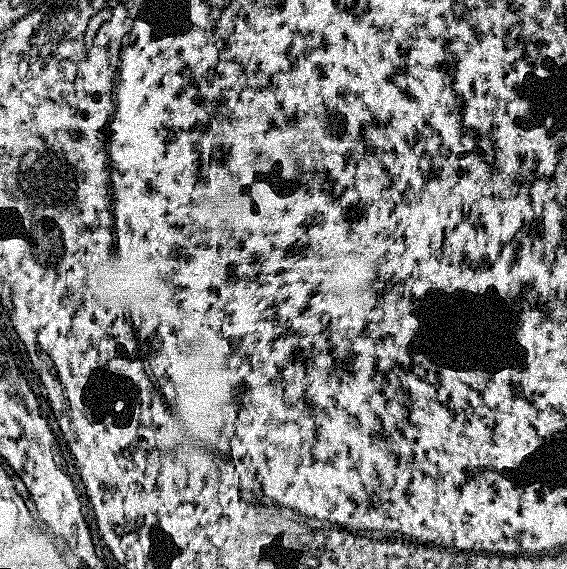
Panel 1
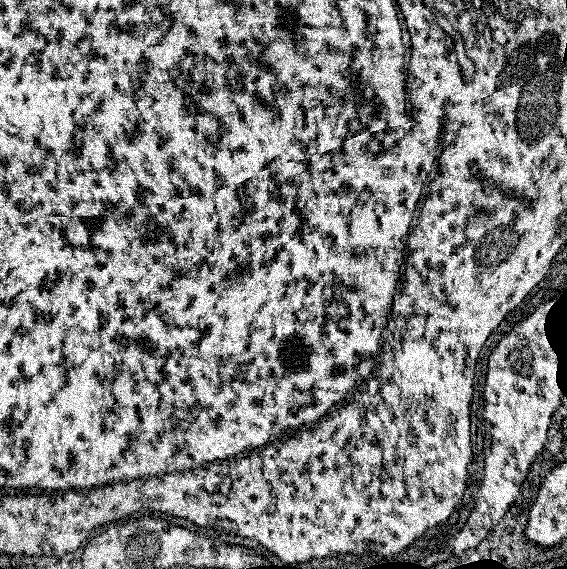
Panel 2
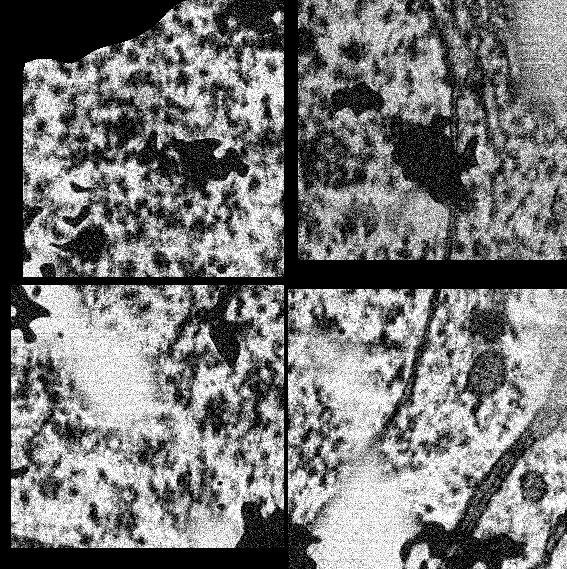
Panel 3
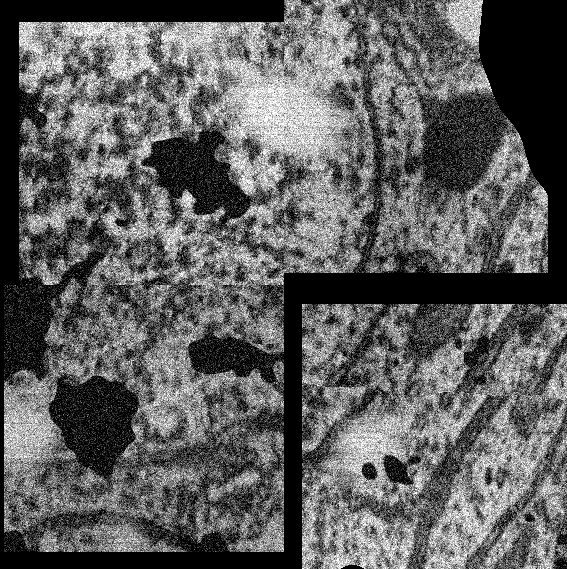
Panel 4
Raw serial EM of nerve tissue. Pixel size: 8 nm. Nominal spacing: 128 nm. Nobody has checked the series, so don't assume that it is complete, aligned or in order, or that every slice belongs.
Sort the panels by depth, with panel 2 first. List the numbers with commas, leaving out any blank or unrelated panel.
2, 3, 1, 4

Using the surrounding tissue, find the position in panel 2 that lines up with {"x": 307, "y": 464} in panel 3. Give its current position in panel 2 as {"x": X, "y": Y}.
{"x": 331, "y": 342}

